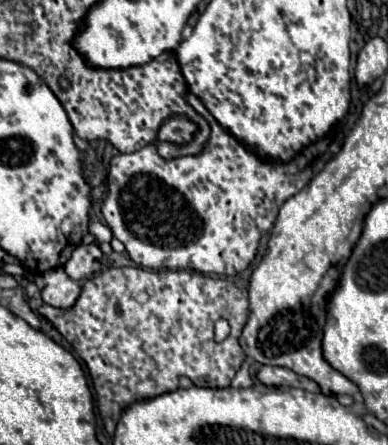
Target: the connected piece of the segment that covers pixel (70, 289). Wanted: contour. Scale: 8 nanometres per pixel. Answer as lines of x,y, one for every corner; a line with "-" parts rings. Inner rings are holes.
62,267
36,275
34,283
38,285
44,303
48,303
52,307
68,309
76,303
76,299
80,295
80,283
70,279

